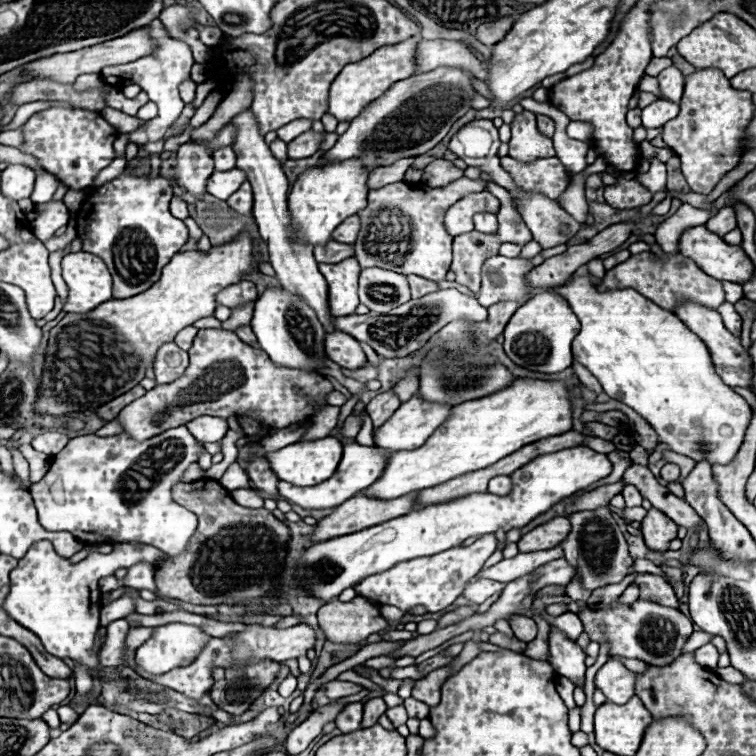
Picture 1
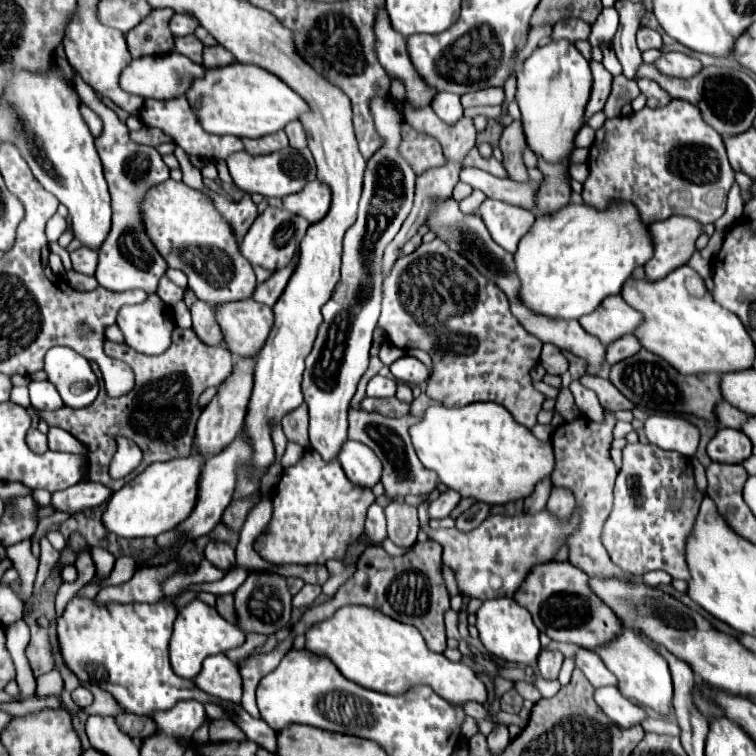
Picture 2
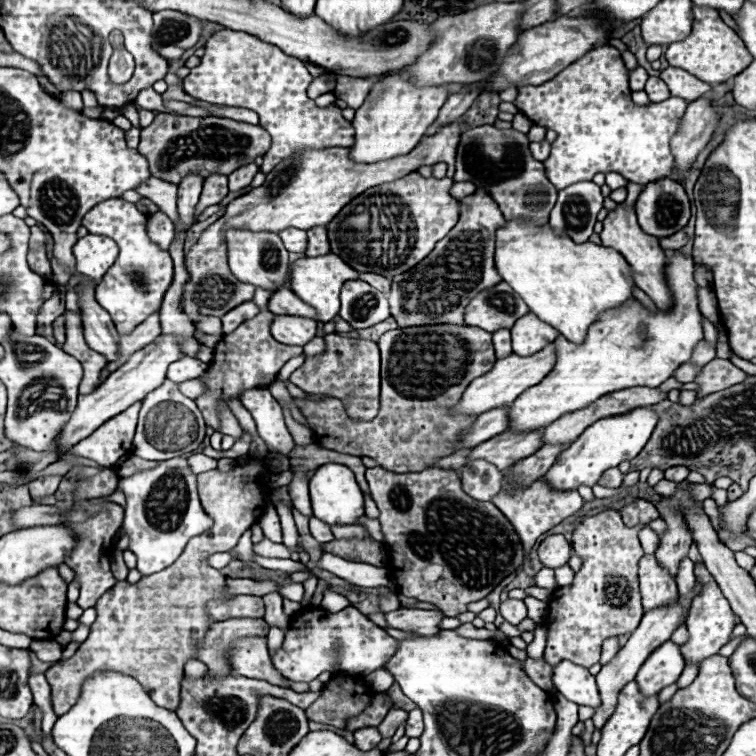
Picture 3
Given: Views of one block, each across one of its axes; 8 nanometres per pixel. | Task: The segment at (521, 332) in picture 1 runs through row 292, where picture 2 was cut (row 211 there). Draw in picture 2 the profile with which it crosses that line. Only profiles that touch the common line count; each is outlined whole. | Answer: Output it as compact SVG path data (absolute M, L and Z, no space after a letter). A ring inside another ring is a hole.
M564 40L550 42L536 48L518 72L516 102L522 112L524 138L528 148L538 158L538 170L544 180L536 192L536 210L542 214L552 214L570 202L570 154L574 150L574 138L584 126L584 112L592 90L592 74L584 56L574 44Z

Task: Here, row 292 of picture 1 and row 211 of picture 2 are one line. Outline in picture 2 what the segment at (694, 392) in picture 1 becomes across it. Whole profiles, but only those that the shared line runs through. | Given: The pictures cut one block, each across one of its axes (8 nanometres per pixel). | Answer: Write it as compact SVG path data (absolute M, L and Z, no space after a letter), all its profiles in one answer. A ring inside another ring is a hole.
M616 202L606 210L598 210L588 204L568 204L562 210L550 216L538 216L528 236L522 238L518 252L514 254L516 272L520 274L520 298L522 302L544 316L552 318L580 318L582 314L590 314L596 306L610 294L618 294L626 278L634 272L636 266L646 264L654 254L650 228L642 222L636 206L632 202Z

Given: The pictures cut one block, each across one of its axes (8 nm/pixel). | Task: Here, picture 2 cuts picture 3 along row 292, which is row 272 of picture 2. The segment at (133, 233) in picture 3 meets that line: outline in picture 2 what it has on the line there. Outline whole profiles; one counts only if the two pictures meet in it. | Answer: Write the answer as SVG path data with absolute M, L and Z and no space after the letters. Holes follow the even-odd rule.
M76 74L74 82L76 82L82 102L86 102L102 118L104 126L102 126L102 134L96 138L96 148L104 164L104 176L112 194L112 230L98 250L96 280L106 290L124 292L124 290L140 288L152 294L168 266L164 258L160 258L152 242L148 242L148 236L144 234L144 224L140 216L140 200L144 198L150 186L156 186L170 178L170 168L164 164L162 156L158 154L154 146L142 146L130 140L126 124L120 122L118 116L96 98L96 92L80 78L80 74Z

